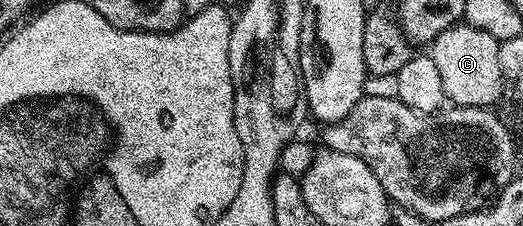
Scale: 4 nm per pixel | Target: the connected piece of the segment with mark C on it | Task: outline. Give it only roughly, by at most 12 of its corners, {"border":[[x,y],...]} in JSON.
{"border":[[455,23],[430,44],[444,98],[495,108],[500,40]]}

